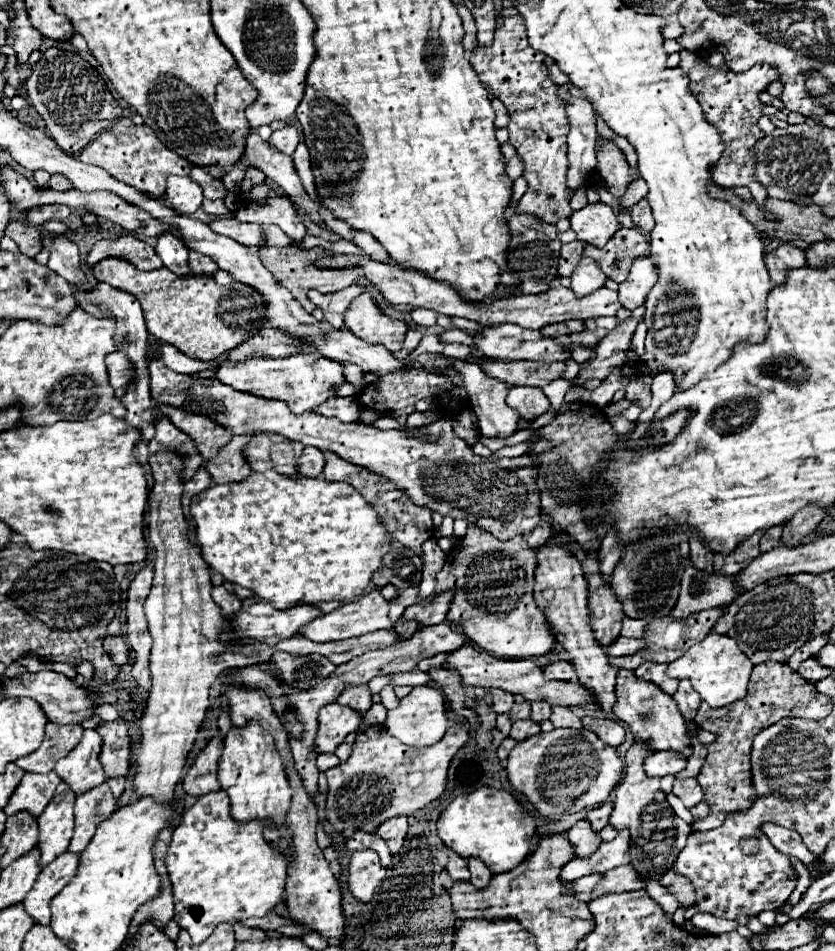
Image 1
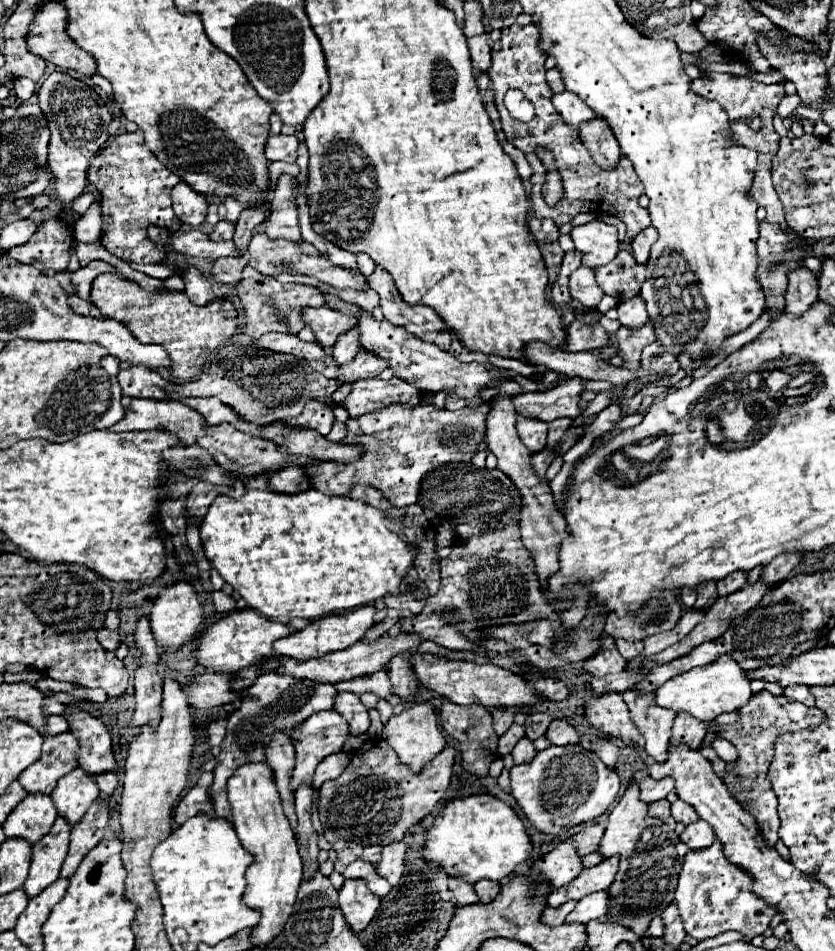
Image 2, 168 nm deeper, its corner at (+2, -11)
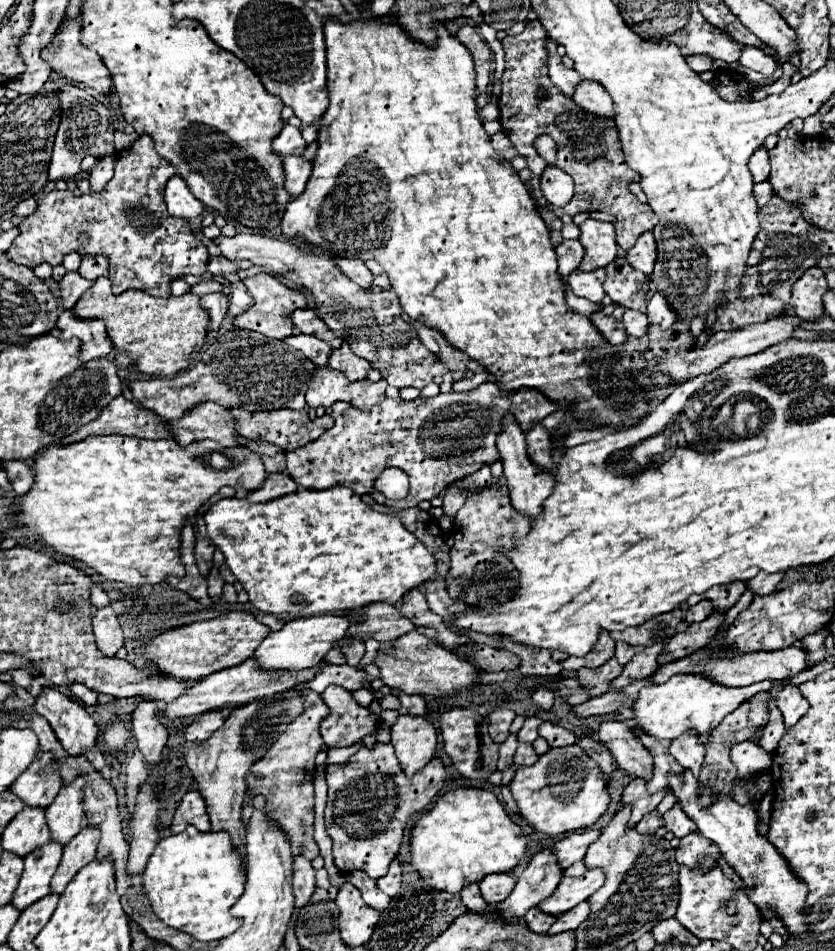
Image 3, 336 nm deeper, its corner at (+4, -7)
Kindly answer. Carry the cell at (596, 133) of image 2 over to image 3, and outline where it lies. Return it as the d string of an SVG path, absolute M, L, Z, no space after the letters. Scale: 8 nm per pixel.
M582 80L572 98L578 104L578 108L582 108L584 112L590 112L590 114L596 114L596 116L608 118L608 120L614 118L612 100L600 84L594 84L590 80Z

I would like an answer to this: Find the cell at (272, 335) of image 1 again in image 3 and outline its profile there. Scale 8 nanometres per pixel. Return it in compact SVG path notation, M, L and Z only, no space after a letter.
M298 334L298 336L288 336L284 338L284 342L296 350L300 350L304 356L308 356L316 366L328 366L328 356L330 356L330 346L316 338L316 336L306 336L306 334Z

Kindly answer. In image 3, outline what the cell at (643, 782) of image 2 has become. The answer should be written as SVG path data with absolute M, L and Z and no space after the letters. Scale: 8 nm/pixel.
M632 778L628 782L628 786L624 788L624 804L632 806L632 818L630 818L630 826L636 826L640 822L640 818L648 812L652 812L660 800L666 796L664 790L658 790L654 794L650 794L646 790L646 780L644 778Z

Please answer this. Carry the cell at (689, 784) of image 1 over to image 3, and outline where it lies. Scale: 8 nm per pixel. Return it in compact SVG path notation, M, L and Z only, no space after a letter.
M674 804L662 818L666 822L666 828L670 832L674 832L674 836L678 836L678 838L682 838L682 836L686 836L686 834L696 830L696 824L682 812L680 804Z

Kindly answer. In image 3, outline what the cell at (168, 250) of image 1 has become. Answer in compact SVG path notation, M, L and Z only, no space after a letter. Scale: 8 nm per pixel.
M214 292L214 294L206 294L206 296L200 296L200 306L206 308L210 312L210 332L208 332L208 338L216 336L216 330L220 328L220 322L228 310L228 296L222 294L222 292Z

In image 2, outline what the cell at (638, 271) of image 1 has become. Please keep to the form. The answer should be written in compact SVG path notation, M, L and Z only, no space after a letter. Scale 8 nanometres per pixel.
M634 296L626 302L618 304L618 320L622 326L626 328L642 328L648 322L648 312L646 312L646 304L642 300L642 296Z

